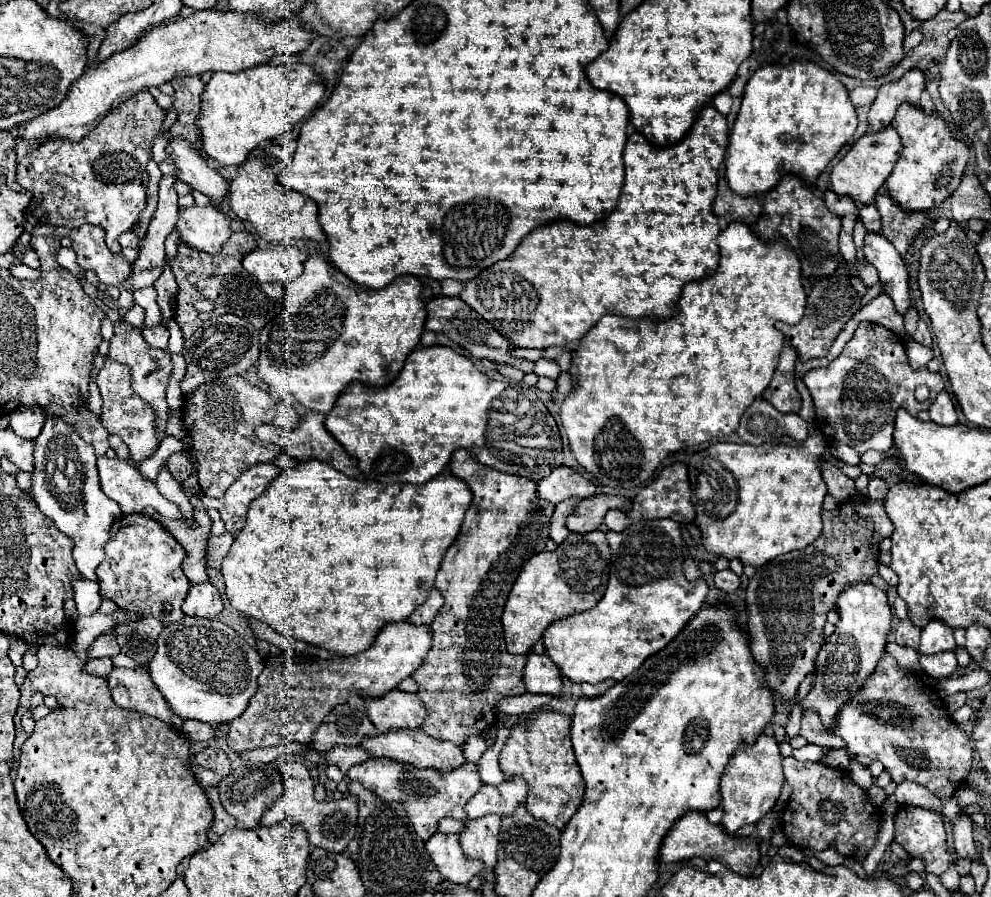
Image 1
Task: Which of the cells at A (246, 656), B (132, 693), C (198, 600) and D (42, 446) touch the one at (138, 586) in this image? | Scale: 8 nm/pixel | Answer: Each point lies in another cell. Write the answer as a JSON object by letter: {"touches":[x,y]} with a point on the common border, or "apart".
{"A":{"touches":[174,621]},"B":"apart","C":{"touches":[184,600]},"D":{"touches":[104,548]}}

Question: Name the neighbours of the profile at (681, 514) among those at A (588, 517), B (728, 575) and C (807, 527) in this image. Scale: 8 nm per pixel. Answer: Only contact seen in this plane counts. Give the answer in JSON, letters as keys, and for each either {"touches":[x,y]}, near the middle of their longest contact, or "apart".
{"A":{"touches":[617,509]},"B":"apart","C":{"touches":[690,492]}}

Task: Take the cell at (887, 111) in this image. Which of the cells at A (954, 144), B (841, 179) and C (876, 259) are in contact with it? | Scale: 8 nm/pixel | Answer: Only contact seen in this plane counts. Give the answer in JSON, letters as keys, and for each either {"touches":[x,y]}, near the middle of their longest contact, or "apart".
{"A":{"touches":[899,105]},"B":{"touches":[880,129]},"C":"apart"}

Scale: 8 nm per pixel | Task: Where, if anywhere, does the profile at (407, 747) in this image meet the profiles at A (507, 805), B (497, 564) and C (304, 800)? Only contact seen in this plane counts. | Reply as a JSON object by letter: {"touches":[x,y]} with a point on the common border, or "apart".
{"A":"apart","B":{"touches":[438,738]},"C":"apart"}

